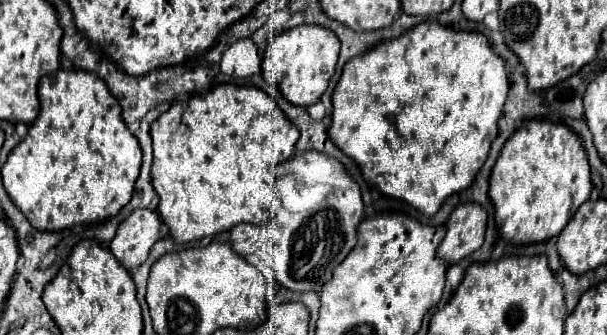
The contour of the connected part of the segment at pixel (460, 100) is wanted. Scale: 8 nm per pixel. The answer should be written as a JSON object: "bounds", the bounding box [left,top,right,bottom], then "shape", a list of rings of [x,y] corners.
{"bounds":[329,23,509,215],"shape":[[[421,23],[413,29],[409,29],[407,33],[403,33],[401,37],[385,41],[379,47],[369,49],[361,57],[353,57],[345,63],[341,79],[333,91],[333,115],[331,115],[329,137],[347,157],[351,157],[359,165],[365,181],[373,183],[375,187],[379,187],[379,191],[383,191],[389,197],[407,201],[409,205],[413,205],[415,209],[419,209],[425,215],[435,215],[449,195],[457,193],[461,189],[467,189],[473,183],[475,175],[479,173],[481,165],[485,163],[489,147],[491,147],[493,139],[497,137],[497,121],[503,113],[503,103],[507,99],[507,91],[509,91],[509,79],[507,79],[505,61],[491,49],[485,35],[469,33],[469,31],[455,31],[455,29],[439,25],[439,23]]]}

